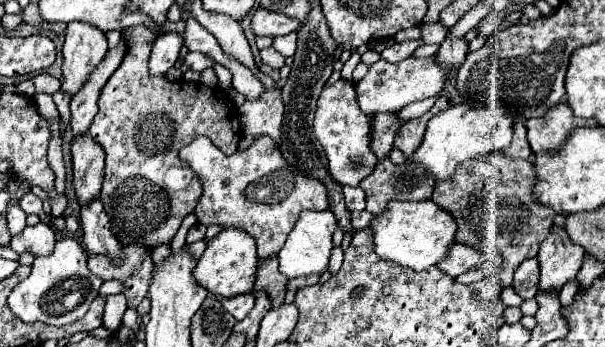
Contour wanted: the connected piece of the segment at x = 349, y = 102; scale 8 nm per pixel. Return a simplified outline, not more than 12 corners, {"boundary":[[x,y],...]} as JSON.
{"boundary":[[354,83],[324,87],[314,133],[336,183],[374,171],[372,119]]}

